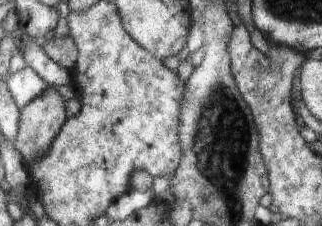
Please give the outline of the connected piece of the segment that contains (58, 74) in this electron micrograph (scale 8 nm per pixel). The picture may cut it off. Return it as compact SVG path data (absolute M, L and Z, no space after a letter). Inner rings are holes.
M26 38L25 44L23 44L22 56L25 64L35 71L37 76L44 80L48 86L57 89L59 86L67 86L72 81L71 74L69 78L69 71L71 70L65 70L60 64L53 62L43 52L41 41Z

